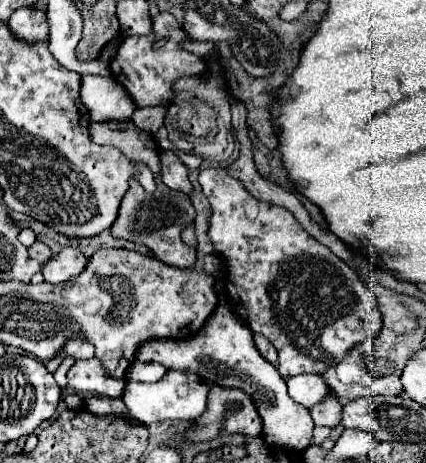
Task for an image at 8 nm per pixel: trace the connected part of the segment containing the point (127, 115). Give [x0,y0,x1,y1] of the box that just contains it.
[81,75,137,121]

